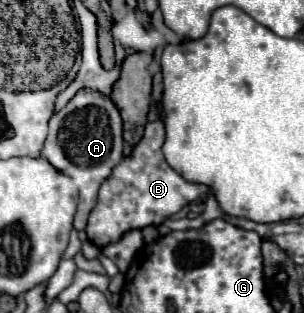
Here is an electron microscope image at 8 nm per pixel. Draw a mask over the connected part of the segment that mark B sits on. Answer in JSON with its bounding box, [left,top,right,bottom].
[86,120,208,248]

